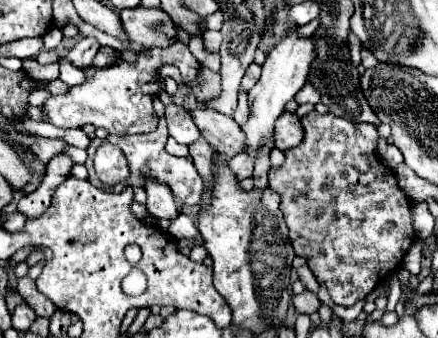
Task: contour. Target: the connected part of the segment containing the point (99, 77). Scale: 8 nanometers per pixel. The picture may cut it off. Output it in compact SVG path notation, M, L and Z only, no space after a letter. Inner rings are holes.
M176 39L170 47L150 47L142 53L136 53L136 61L128 63L120 59L116 65L100 67L92 77L88 77L82 85L70 87L66 93L52 95L44 101L42 111L58 129L76 129L86 123L94 127L104 127L112 135L128 135L128 133L150 133L158 127L158 115L152 109L152 99L160 91L158 69L164 65L174 65L182 73L182 81L188 85L194 81L200 69L200 61L192 55L186 43Z

